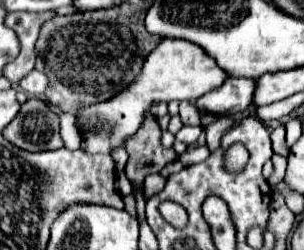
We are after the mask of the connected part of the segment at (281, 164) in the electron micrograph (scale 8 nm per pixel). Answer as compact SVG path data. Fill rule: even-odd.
M274 153L271 160L274 164L274 172L272 173L272 176L268 178L268 183L271 188L274 189L285 177L287 159Z

